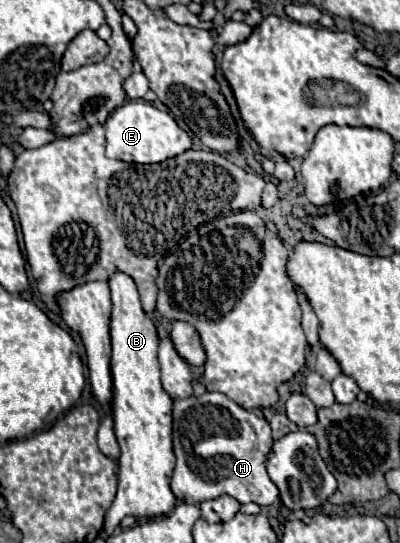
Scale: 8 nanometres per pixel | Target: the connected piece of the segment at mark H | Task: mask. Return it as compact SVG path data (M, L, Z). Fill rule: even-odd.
M205 392L203 396L183 398L173 402L173 450L177 456L177 466L171 476L171 490L177 500L185 504L199 506L205 500L219 498L223 494L233 496L241 504L255 502L259 506L271 506L279 498L277 486L267 474L267 450L271 448L271 428L265 418L237 406L221 392Z

